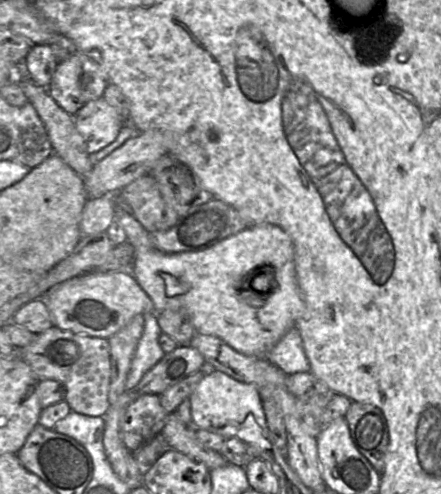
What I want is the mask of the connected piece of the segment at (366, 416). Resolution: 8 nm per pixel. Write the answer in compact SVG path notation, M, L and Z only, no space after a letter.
M352 401L344 417L355 447L382 474L389 440L384 414L373 405Z

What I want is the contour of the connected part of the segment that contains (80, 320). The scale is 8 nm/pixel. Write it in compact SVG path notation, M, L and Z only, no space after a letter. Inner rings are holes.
M128 270L89 271L58 284L40 299L44 300L56 327L106 339L133 316L155 312L154 303Z

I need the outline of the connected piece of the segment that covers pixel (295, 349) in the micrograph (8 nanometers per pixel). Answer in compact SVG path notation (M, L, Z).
M296 327L289 329L269 350L265 358L287 375L309 372L311 368L304 351L302 337Z

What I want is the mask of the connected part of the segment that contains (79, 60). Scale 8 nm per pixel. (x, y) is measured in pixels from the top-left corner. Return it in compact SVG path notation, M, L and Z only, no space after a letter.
M74 50L69 57L57 63L47 90L65 112L74 116L88 101L102 97L108 83L102 64L84 52Z

